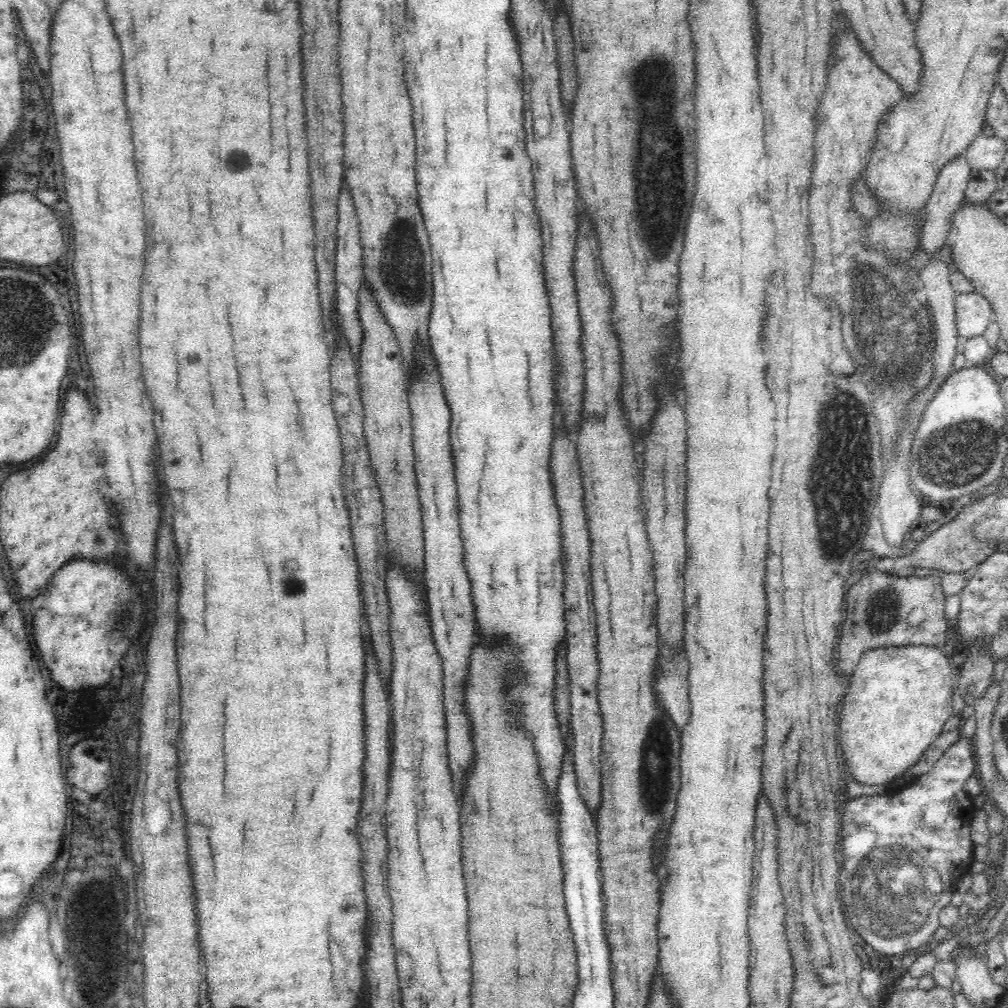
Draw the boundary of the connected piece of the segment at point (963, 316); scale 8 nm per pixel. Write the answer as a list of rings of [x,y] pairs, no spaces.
[[[976,291],[957,294],[954,298],[955,317],[958,336],[963,340],[982,335],[987,326],[996,320],[990,301]]]

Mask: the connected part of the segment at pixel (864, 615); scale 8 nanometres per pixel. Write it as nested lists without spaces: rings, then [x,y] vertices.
[[[876,570],[874,574],[864,574],[860,580],[850,583],[844,597],[844,621],[840,622],[838,646],[834,652],[836,671],[844,676],[844,686],[848,686],[850,675],[860,657],[867,651],[881,646],[930,645],[944,648],[948,642],[949,621],[944,612],[946,598],[941,587],[940,573],[932,570],[926,577],[917,575],[896,576],[892,572]]]

